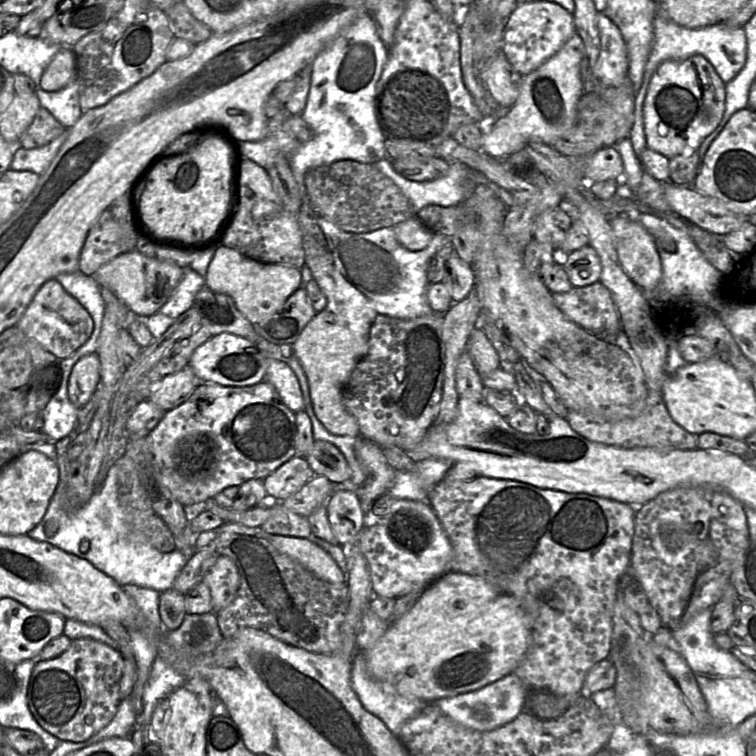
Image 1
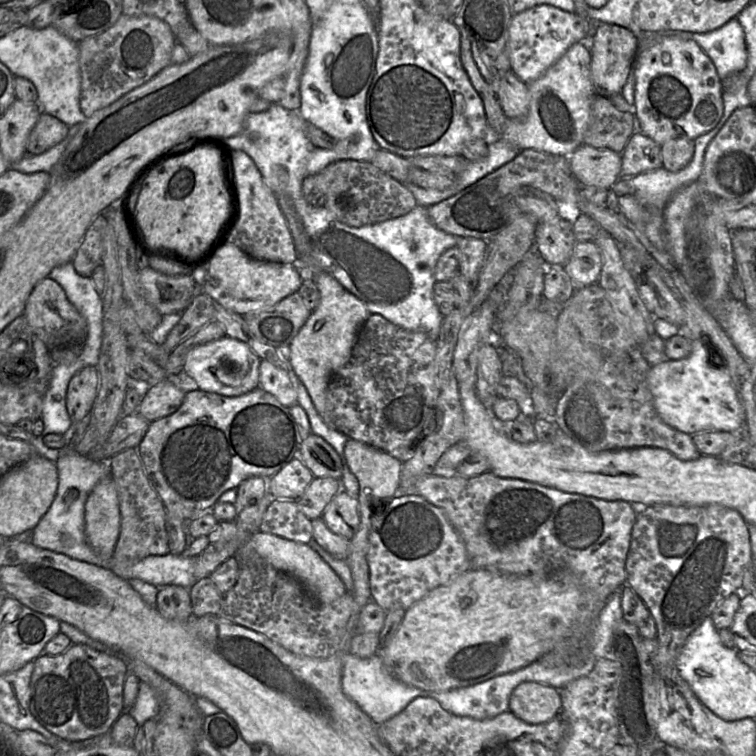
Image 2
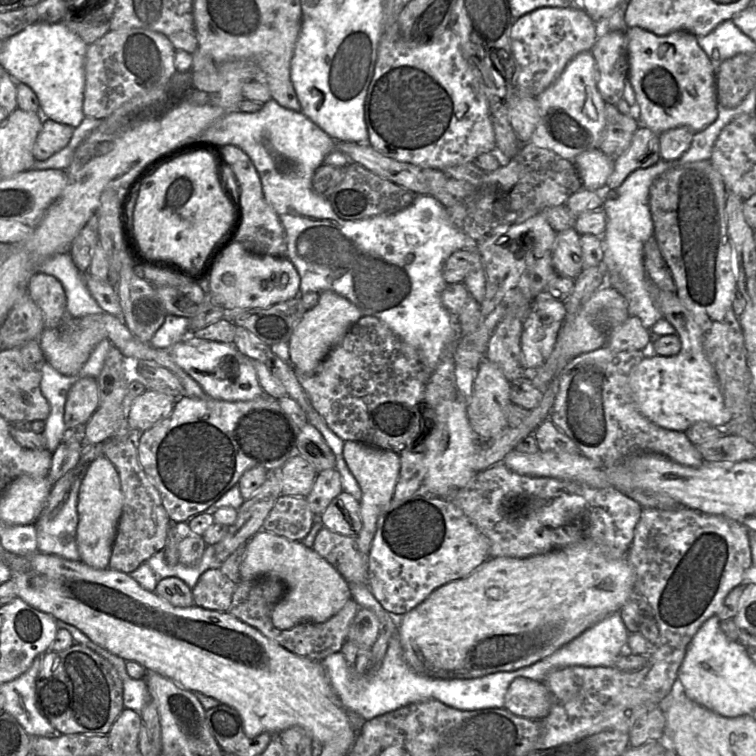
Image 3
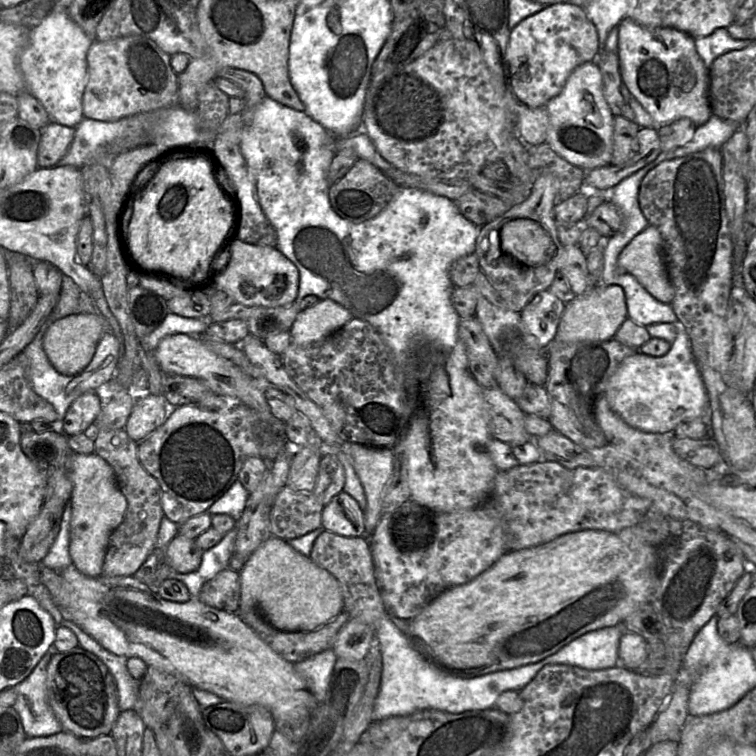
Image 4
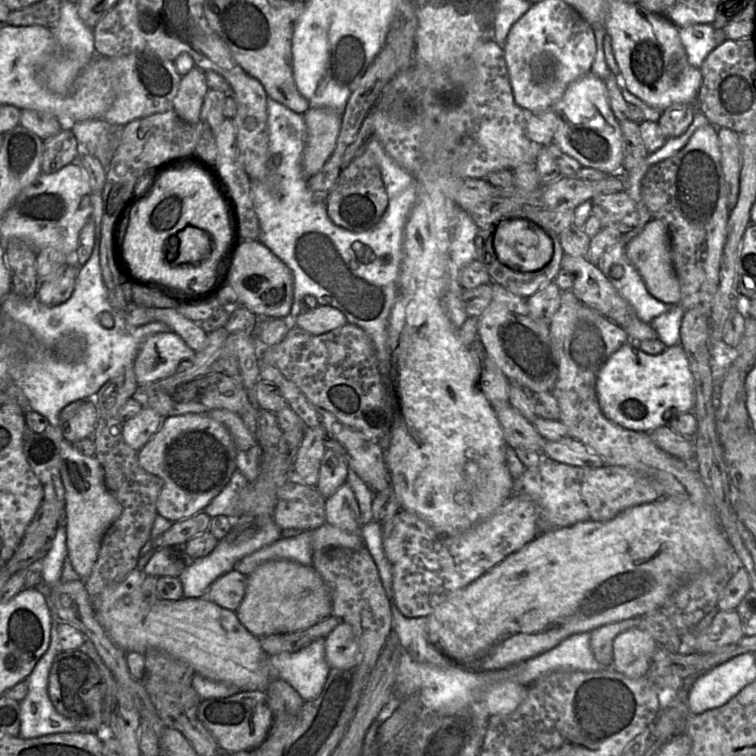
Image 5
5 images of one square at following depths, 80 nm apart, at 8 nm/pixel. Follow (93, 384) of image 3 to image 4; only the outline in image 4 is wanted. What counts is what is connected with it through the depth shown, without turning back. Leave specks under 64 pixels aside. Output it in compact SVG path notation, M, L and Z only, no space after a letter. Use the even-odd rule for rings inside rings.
M87 392L79 396L69 407L63 422L63 434L72 436L86 432L94 426L102 410L102 399L98 392Z

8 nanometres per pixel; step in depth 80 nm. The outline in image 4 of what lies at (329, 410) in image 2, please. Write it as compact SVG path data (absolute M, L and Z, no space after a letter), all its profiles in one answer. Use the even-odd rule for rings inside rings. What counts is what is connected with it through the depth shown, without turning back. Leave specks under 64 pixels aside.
M320 299L311 308L302 310L290 333L292 342L307 346L322 340L353 319L353 315L331 299Z

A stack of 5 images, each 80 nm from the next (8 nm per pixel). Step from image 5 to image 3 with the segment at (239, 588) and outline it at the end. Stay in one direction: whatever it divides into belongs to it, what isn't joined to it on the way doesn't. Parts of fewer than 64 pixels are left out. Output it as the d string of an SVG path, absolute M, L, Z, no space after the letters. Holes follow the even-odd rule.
M220 568L209 569L201 575L192 589L194 605L228 612L235 588L236 582L225 576Z

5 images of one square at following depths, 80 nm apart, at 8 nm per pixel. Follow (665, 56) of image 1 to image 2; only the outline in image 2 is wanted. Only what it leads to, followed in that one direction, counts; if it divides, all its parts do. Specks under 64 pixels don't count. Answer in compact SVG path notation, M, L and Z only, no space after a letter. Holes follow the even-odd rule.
M732 18L715 30L704 33L681 30L642 31L638 37L639 51L645 50L664 36L694 40L714 63L721 81L746 67L748 52L745 32L736 18Z

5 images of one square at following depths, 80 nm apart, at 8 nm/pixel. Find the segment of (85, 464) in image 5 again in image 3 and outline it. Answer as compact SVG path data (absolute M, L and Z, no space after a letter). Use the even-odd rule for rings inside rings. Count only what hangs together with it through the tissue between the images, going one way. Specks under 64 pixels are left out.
M104 455L85 468L78 498L78 527L76 543L80 561L95 568L108 568L117 525L123 508L123 493L115 466Z

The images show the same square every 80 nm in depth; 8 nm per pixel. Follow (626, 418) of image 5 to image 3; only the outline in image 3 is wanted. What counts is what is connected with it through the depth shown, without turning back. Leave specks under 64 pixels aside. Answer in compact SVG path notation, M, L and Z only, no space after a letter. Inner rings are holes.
M650 281L649 283L654 291L655 304L662 312L663 318L677 330L677 335L681 341L681 350L674 356L646 356L630 372L629 383L640 412L651 422L669 430L685 432L697 422L707 422L715 427L723 428L730 421L731 412L725 406L714 369L705 354L699 325L675 291L663 290L654 286Z

